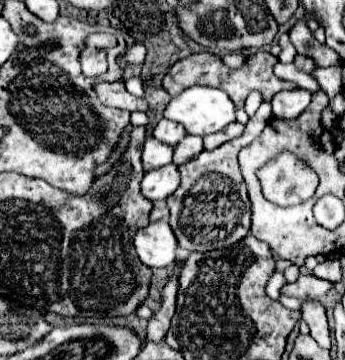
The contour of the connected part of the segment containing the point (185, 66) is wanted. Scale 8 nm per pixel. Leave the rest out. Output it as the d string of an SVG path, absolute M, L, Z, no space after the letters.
M255 51L255 53L251 53L247 67L243 67L243 69L229 69L221 61L221 57L217 57L217 55L213 55L213 53L197 53L197 55L189 55L189 57L177 61L171 67L171 71L163 77L163 89L171 97L175 97L175 95L179 95L183 89L187 89L191 85L211 85L211 87L223 89L231 97L231 101L235 103L235 107L243 107L247 95L253 89L257 89L257 91L263 93L263 101L271 101L271 97L275 93L287 91L291 87L297 87L293 81L281 81L281 79L277 79L273 75L273 65L275 63L277 63L277 57L273 57L271 53L267 53L267 51Z

